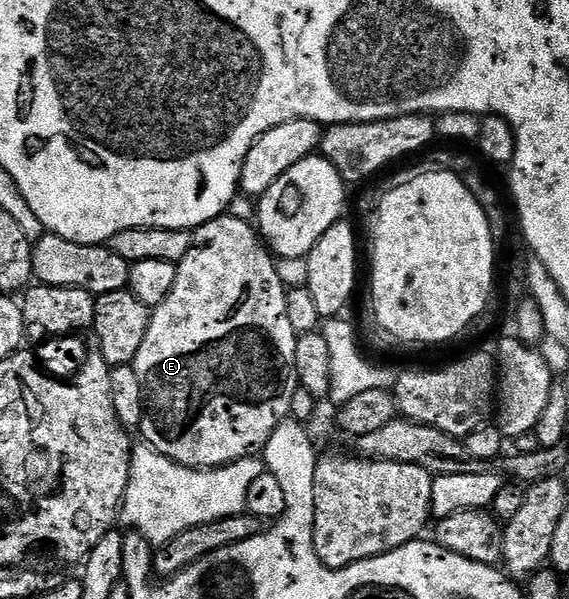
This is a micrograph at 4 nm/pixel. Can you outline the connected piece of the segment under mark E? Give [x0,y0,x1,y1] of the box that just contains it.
[134,216,300,470]

